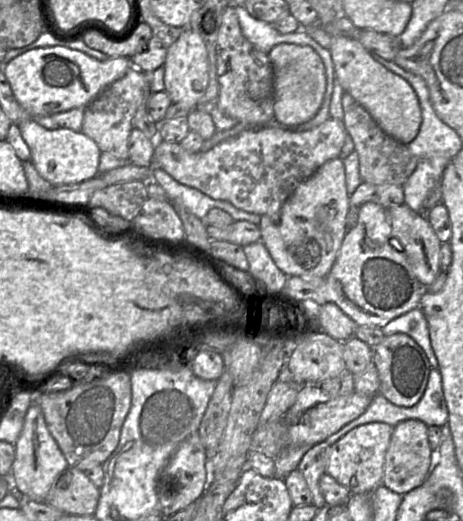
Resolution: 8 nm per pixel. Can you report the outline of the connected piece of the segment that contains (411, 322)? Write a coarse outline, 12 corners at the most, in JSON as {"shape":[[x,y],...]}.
{"shape":[[420,307],[382,327],[385,336],[410,336],[424,350],[430,366],[438,360]]}

